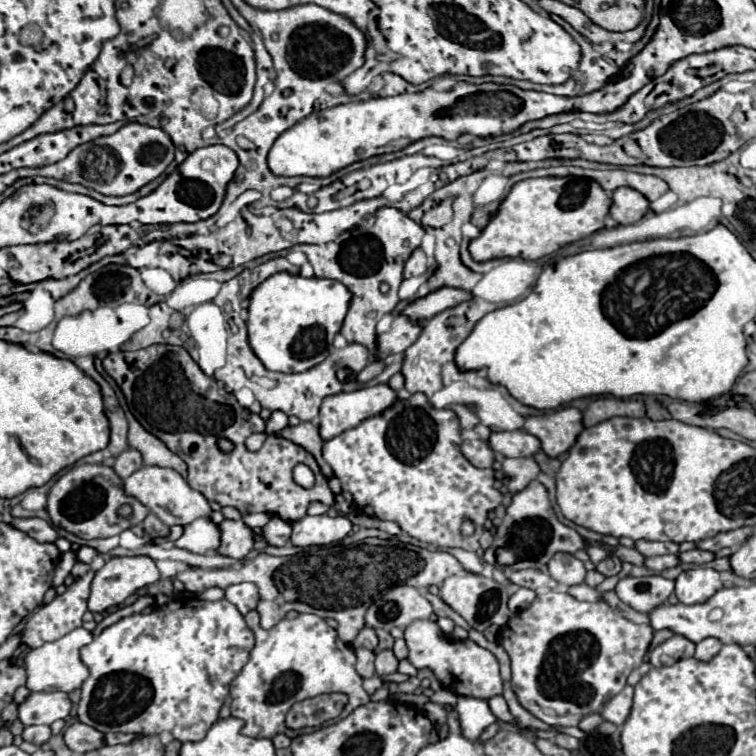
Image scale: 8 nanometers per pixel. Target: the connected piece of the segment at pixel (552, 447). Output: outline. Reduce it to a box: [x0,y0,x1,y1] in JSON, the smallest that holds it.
[523,406,583,458]

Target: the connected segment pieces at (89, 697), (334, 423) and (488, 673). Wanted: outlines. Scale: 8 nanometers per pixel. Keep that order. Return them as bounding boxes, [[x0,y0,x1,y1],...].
[[79,596,255,742],[319,384,397,442],[391,620,503,700]]

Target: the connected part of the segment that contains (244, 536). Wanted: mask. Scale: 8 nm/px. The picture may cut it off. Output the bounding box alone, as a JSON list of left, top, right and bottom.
[217,520,253,558]

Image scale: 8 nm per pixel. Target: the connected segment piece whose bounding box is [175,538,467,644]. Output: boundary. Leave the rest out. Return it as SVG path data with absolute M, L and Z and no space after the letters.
M365 538L361 542L343 546L343 544L329 544L329 546L313 546L307 548L303 554L295 556L269 556L259 554L247 564L237 568L221 568L221 570L183 570L175 578L185 584L189 594L199 594L207 588L219 586L227 588L239 582L253 582L259 588L259 606L257 612L261 616L261 628L271 628L279 620L285 618L287 612L309 612L321 618L337 620L339 638L345 644L351 644L359 630L365 628L365 612L373 602L373 592L387 590L397 584L409 586L439 586L451 574L467 574L461 562L451 556L449 552L441 550L425 550L413 544L403 544L395 540L379 540L379 538Z

